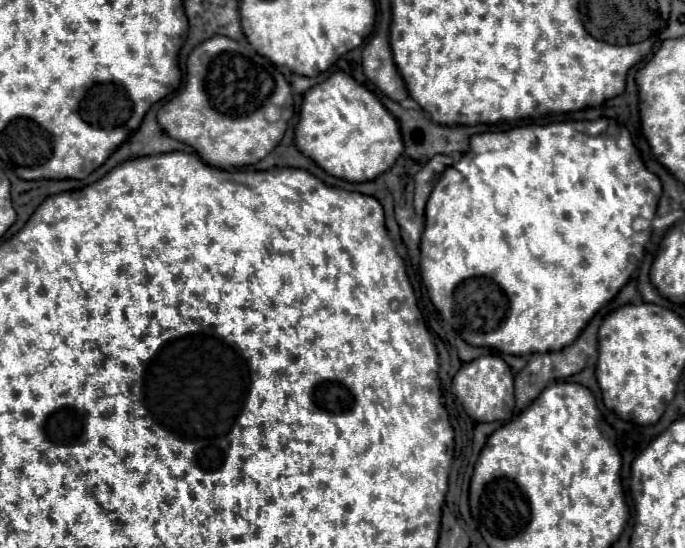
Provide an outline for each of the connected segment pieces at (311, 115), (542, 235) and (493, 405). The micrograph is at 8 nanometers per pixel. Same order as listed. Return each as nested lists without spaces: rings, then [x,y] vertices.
[[[344,71],[330,75],[324,83],[304,93],[294,141],[300,153],[316,161],[326,173],[352,183],[376,179],[380,173],[388,171],[404,151],[398,123],[390,111],[374,93]]]
[[[606,119],[596,121],[562,121],[550,125],[524,125],[500,133],[482,133],[470,139],[470,149],[454,167],[448,167],[438,179],[428,203],[426,203],[426,227],[420,241],[420,275],[428,287],[428,297],[442,315],[442,319],[452,325],[466,343],[476,347],[490,347],[499,353],[522,355],[522,353],[548,353],[560,351],[574,343],[578,333],[594,317],[594,313],[616,297],[616,293],[628,283],[630,275],[638,267],[644,245],[652,235],[652,229],[634,231],[634,219],[642,217],[652,221],[656,215],[658,199],[662,195],[660,179],[650,173],[634,147],[630,133],[624,129],[618,137],[606,135]]]
[[[495,353],[478,357],[470,363],[464,363],[460,367],[460,371],[454,375],[452,393],[458,397],[464,411],[474,421],[506,421],[512,417],[512,411],[514,411],[514,377],[512,377],[510,367]]]

